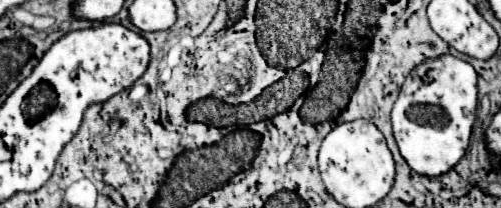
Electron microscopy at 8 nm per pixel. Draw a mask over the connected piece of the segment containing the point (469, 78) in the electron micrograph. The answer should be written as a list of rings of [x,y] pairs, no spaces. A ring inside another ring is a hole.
[[[447,53],[435,59],[425,59],[421,65],[417,65],[407,75],[397,99],[397,107],[393,107],[391,111],[395,141],[399,145],[401,155],[411,165],[411,169],[415,169],[421,175],[437,177],[447,173],[455,163],[459,163],[469,145],[471,127],[475,123],[475,109],[477,109],[477,71],[469,63]]]

